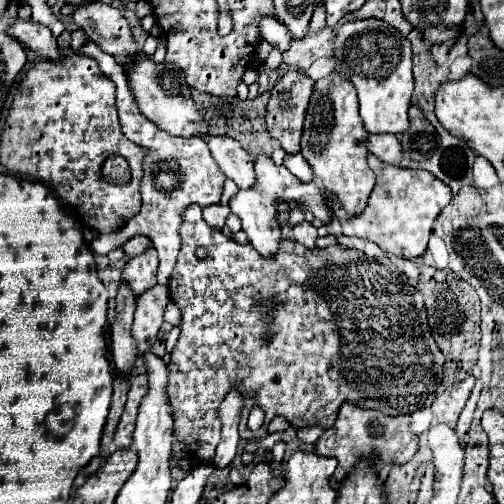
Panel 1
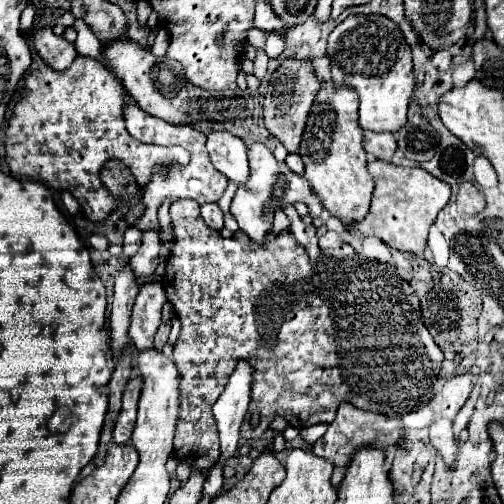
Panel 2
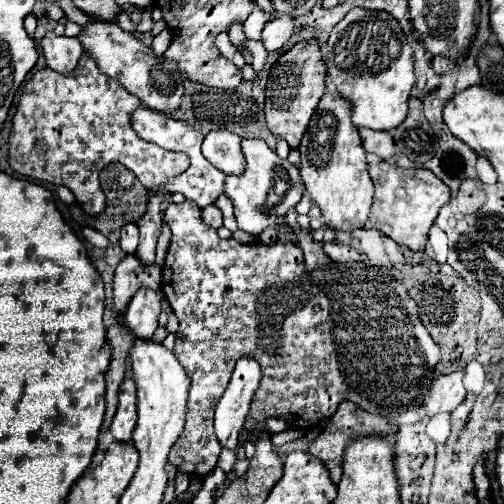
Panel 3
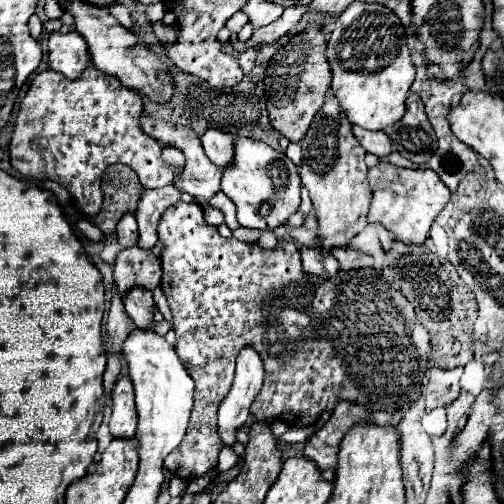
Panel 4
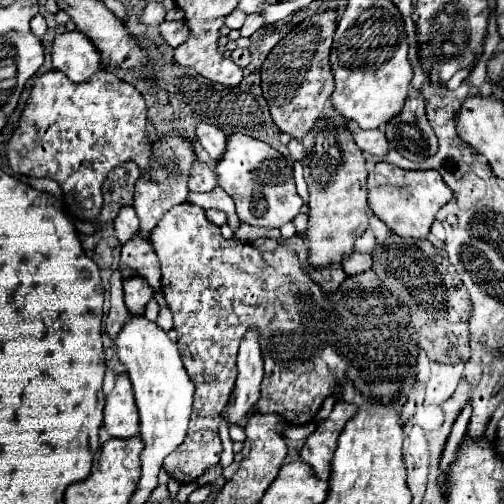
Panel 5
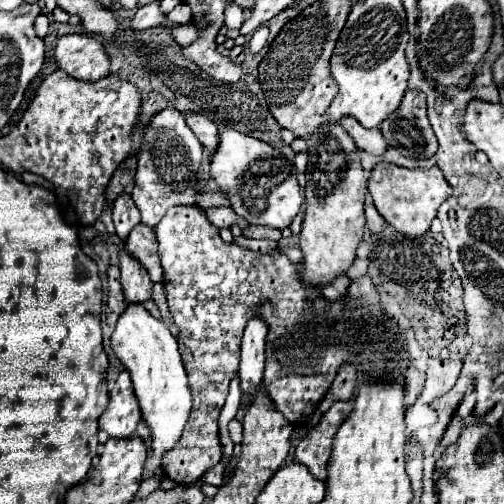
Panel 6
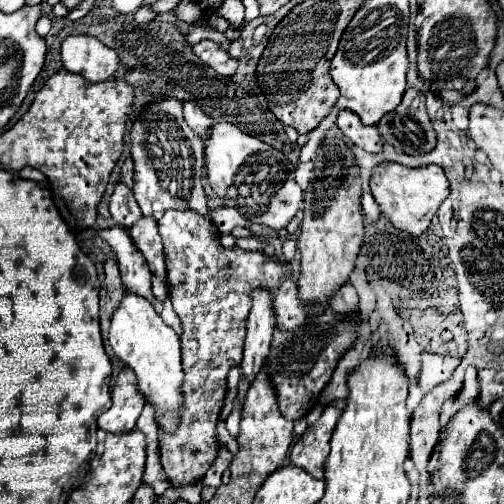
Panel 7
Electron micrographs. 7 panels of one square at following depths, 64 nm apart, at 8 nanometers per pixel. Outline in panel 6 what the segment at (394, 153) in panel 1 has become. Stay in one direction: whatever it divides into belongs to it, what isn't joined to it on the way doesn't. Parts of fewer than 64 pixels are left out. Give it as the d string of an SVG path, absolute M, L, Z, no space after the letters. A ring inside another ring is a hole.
M346 116L344 120L340 120L340 124L354 138L354 142L356 142L356 146L360 150L364 150L368 154L378 154L378 156L386 152L388 144L386 144L386 140L384 140L384 136L382 136L382 132L378 128L366 130L360 124L356 124L356 120L352 120L350 116Z

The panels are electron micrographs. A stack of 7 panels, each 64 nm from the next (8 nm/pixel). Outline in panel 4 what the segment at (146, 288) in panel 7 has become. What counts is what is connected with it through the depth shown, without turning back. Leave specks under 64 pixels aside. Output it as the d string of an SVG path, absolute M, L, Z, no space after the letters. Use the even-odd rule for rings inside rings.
M134 288L124 298L124 308L130 320L138 328L152 328L154 322L154 298L150 290Z

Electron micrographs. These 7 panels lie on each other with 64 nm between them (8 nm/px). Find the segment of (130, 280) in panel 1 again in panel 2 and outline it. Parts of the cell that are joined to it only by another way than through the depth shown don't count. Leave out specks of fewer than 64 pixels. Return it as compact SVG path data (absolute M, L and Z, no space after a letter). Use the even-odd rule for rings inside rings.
M152 230L144 232L144 240L140 250L130 258L130 268L132 272L136 272L136 276L142 276L144 284L148 284L156 272L156 264L158 264L158 234Z

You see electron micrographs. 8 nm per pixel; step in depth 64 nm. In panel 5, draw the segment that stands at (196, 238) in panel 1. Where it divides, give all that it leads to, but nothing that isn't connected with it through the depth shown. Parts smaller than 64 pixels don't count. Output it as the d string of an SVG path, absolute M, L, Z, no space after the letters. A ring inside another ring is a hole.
M190 202L178 204L164 214L152 232L152 246L162 264L162 292L174 314L178 350L186 372L196 386L194 412L190 416L186 440L164 460L164 470L180 484L194 482L210 466L220 462L220 412L234 388L240 342L250 328L260 332L260 346L268 366L262 382L262 394L254 408L258 414L278 414L288 424L308 424L330 394L342 394L344 380L350 380L362 398L370 398L374 402L398 400L400 406L408 402L408 392L416 384L416 360L420 346L412 330L408 304L402 304L392 296L392 280L388 284L388 270L392 264L388 264L384 272L382 268L370 268L362 274L346 276L336 294L328 294L304 272L296 250L278 246L272 252L262 252L248 242L240 242L236 238L226 240L222 238L220 228L206 220L204 208Z

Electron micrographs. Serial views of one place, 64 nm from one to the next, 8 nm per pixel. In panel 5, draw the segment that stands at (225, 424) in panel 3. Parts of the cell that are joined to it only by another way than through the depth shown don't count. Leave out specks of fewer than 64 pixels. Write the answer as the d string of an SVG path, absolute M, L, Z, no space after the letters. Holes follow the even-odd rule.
M250 330L244 336L236 366L238 366L238 378L232 392L232 400L226 404L226 408L220 414L230 426L240 424L260 398L260 382L264 378L264 364L262 364L256 330Z

